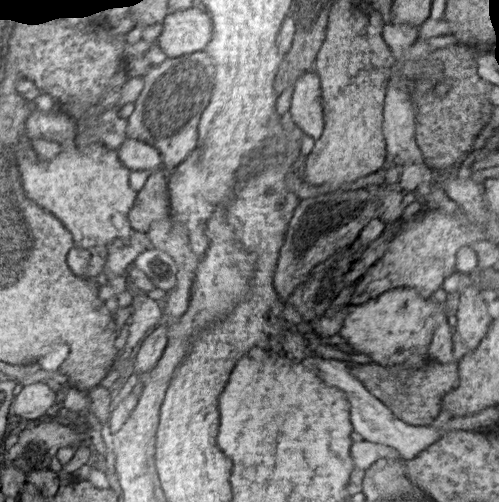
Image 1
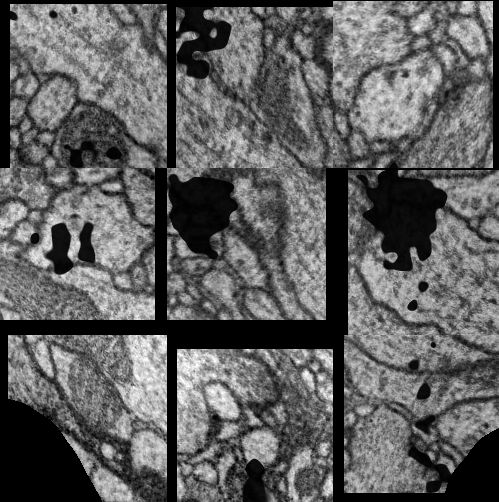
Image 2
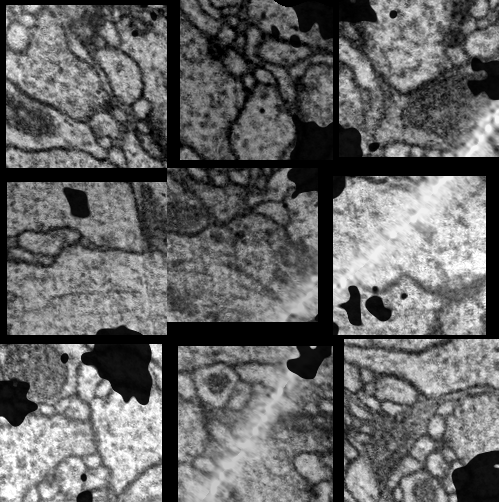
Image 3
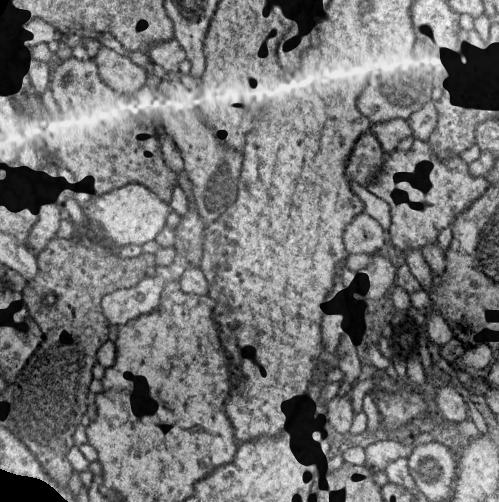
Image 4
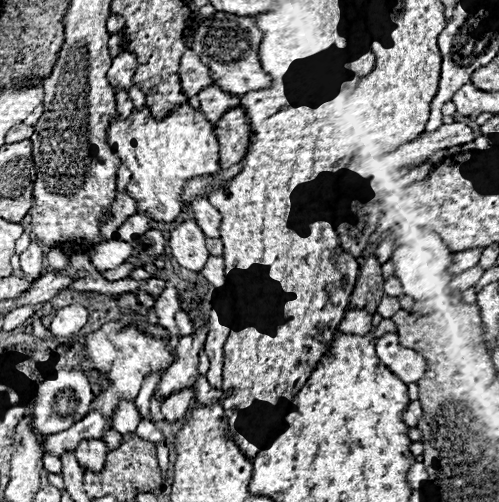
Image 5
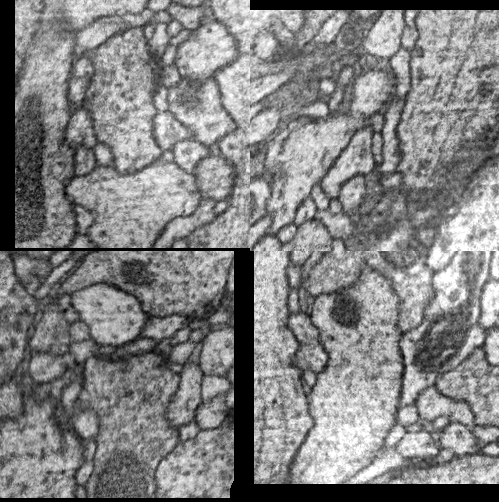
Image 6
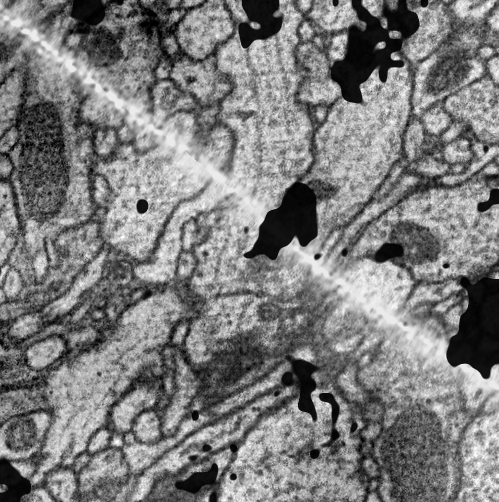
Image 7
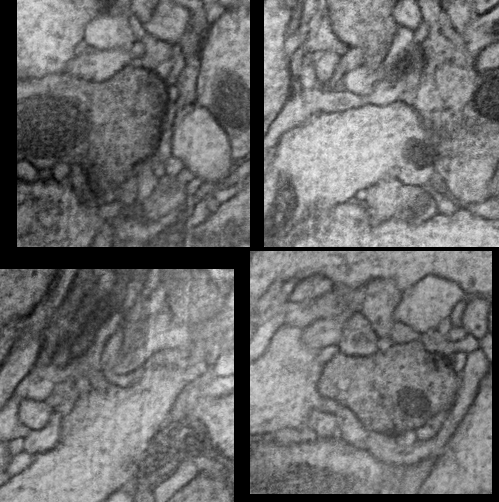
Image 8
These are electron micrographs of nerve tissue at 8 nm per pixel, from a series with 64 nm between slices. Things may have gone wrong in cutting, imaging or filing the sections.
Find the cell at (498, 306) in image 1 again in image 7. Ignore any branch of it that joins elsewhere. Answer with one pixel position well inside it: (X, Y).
(455, 317)

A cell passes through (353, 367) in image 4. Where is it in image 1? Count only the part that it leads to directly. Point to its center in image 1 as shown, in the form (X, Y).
(156, 340)

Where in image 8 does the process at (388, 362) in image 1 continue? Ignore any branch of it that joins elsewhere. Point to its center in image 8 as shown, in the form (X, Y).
(203, 148)

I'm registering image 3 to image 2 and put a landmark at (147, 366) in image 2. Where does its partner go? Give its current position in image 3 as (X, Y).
(256, 490)

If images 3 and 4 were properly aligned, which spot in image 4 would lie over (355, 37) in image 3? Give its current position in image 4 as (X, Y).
(11, 282)

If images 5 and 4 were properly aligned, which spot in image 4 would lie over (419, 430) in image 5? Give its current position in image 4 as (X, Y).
(101, 368)

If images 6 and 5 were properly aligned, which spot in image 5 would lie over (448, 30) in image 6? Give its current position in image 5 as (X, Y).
(249, 234)

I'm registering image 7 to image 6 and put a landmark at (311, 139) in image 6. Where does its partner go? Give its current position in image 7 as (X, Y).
(95, 369)

